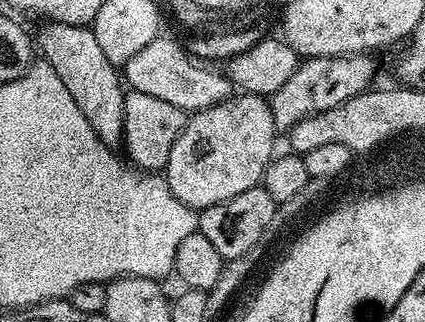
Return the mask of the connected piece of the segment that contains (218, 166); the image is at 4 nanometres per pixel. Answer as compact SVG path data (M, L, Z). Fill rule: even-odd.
M234 94L186 118L184 129L175 145L171 145L171 157L167 157L163 178L171 193L188 207L200 209L231 201L231 197L247 193L247 189L264 180L265 167L275 155L273 138L278 135L268 98Z

